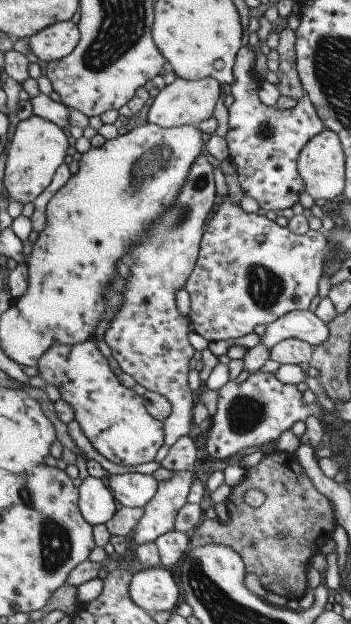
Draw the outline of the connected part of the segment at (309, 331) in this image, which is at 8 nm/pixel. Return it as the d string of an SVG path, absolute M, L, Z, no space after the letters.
M290 311L271 322L261 336L261 342L269 351L284 339L300 339L313 347L324 344L329 337L329 328L316 313Z

